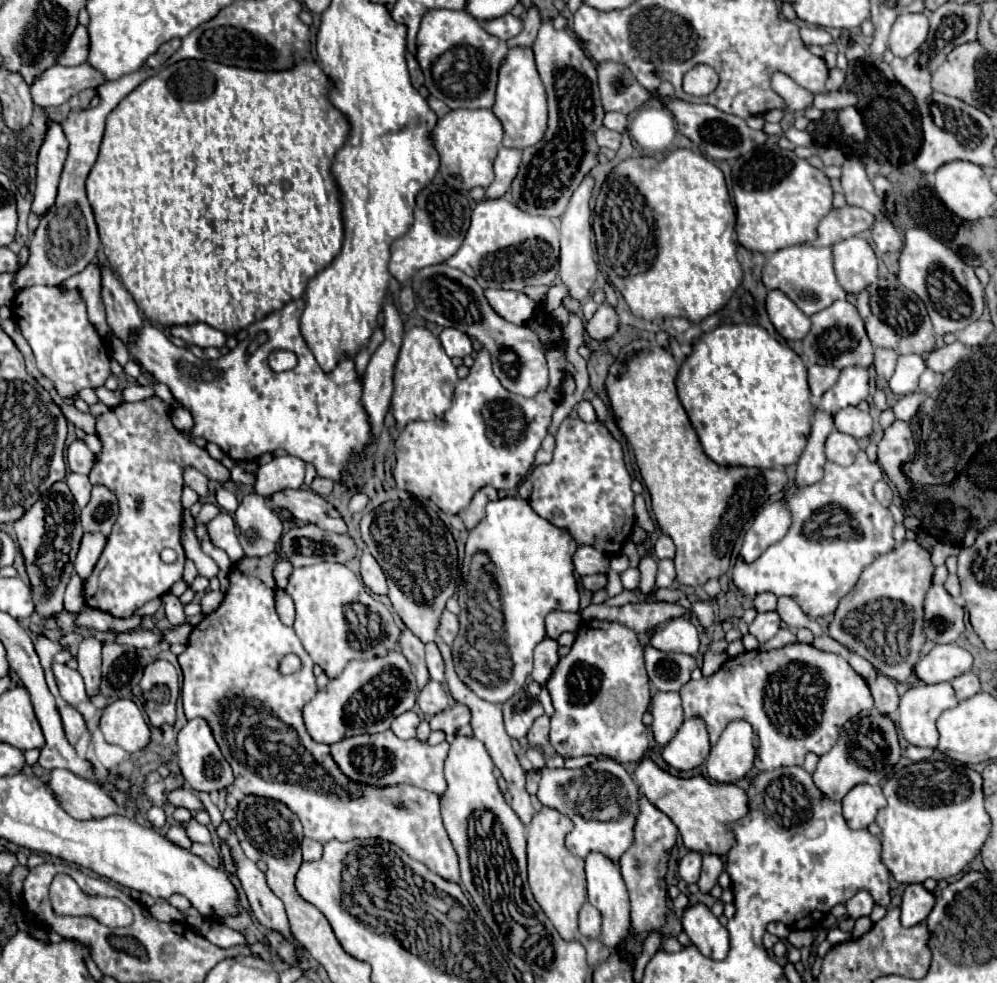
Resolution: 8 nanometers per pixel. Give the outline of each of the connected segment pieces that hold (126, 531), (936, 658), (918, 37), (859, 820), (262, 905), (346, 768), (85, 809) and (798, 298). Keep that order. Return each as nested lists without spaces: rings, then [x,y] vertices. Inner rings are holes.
[[[149,396],[141,402],[123,402],[117,408],[107,410],[97,418],[97,436],[103,444],[101,452],[95,454],[95,464],[89,472],[91,484],[105,484],[119,502],[119,516],[117,522],[107,538],[107,548],[103,550],[93,574],[83,584],[85,602],[97,610],[109,612],[115,618],[127,618],[131,612],[153,598],[161,598],[169,592],[169,588],[181,580],[183,564],[185,564],[185,550],[181,546],[181,532],[183,532],[183,504],[181,504],[181,490],[183,490],[183,470],[193,466],[201,470],[209,480],[217,480],[221,484],[231,480],[229,470],[215,458],[209,456],[205,448],[199,448],[193,442],[193,432],[179,432],[171,420],[171,404],[161,400],[159,396]],[[163,548],[173,548],[177,552],[177,562],[163,564],[159,552]]]
[[[937,644],[927,656],[923,656],[917,666],[915,674],[925,684],[939,684],[951,682],[953,678],[969,672],[973,666],[973,656],[957,646],[957,644]]]
[[[901,14],[889,34],[889,50],[893,56],[907,58],[913,54],[927,38],[929,22],[925,14]]]
[[[859,784],[843,798],[843,816],[851,828],[867,828],[885,806],[881,786]]]
[[[233,832],[227,838],[227,844],[231,846],[233,858],[237,862],[237,878],[241,880],[241,886],[249,898],[251,910],[253,910],[255,918],[259,920],[259,924],[279,932],[285,940],[289,940],[297,948],[297,952],[301,952],[303,946],[297,944],[297,940],[293,940],[293,932],[289,932],[289,918],[285,914],[285,906],[273,894],[273,890],[267,886],[265,874],[257,868],[255,862],[245,858],[243,850],[239,848],[239,840]]]
[[[391,730],[379,732],[379,734],[365,734],[365,736],[351,736],[345,740],[339,740],[331,746],[331,756],[339,764],[341,772],[345,772],[351,780],[363,782],[363,784],[375,784],[375,786],[391,786],[391,784],[413,784],[417,788],[443,794],[447,788],[447,782],[443,778],[443,762],[449,752],[449,742],[441,742],[437,746],[431,746],[427,742],[421,742],[417,738],[401,740],[393,736]]]
[[[51,770],[45,784],[63,810],[77,820],[103,818],[117,812],[117,804],[97,782],[79,778],[69,770]]]
[[[787,246],[771,254],[763,266],[763,284],[769,290],[785,292],[807,316],[831,306],[835,300],[845,300],[847,292],[839,286],[831,246]]]

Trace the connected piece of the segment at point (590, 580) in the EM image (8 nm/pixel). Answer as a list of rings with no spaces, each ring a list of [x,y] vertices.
[[[607,574],[583,576],[583,578],[581,578],[581,584],[583,584],[583,588],[585,588],[585,590],[589,590],[589,592],[601,590],[601,588],[605,588],[605,584],[607,584]]]

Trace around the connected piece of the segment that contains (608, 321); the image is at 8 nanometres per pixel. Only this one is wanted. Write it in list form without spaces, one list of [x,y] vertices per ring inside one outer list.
[[[605,302],[599,306],[599,310],[595,312],[595,316],[585,324],[585,330],[589,334],[589,338],[601,342],[605,338],[611,338],[619,328],[619,322],[617,322],[617,314],[615,310]]]

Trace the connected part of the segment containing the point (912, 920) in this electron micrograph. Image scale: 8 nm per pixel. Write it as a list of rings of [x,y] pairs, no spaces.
[[[909,884],[903,892],[901,924],[909,928],[919,922],[925,922],[933,904],[935,904],[935,898],[931,892],[927,892],[921,884]]]

